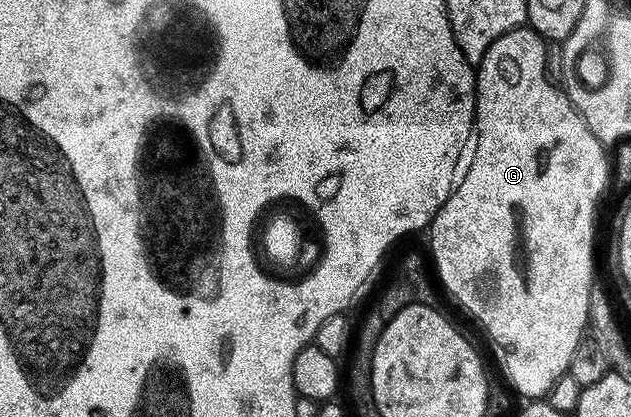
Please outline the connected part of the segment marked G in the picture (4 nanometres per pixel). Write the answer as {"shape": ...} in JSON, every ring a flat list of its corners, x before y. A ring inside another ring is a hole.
{"shape":[[529,26,509,30,485,54,485,58,477,66,475,78,475,126,473,129,473,148,471,165,467,173,458,177,451,190,451,196,441,206,439,213,429,225,431,232,431,252,435,255,435,268,439,271,439,280,479,319,479,324,500,344,507,348,503,356,503,372,507,380,523,396,527,398,543,398,557,382,557,378,568,375,571,359,579,343,585,339,589,328,591,307,589,298,593,281,591,275,595,272,595,203,603,192,607,180,609,184,609,152,603,141,596,138,593,130,587,128,581,114,571,105,571,99,566,91,551,85,546,62,548,41,537,35]]}

